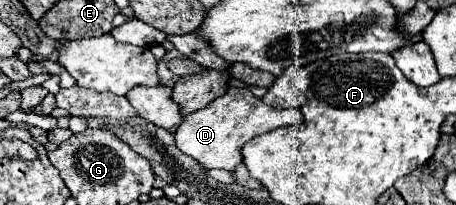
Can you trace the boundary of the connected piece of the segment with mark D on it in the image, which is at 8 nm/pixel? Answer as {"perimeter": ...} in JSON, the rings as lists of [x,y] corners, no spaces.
{"perimeter":[[[229,87],[225,95],[217,97],[205,109],[189,113],[177,127],[175,141],[183,153],[193,157],[203,167],[233,171],[237,163],[241,163],[241,147],[245,141],[277,127],[301,123],[303,117],[297,109],[275,109],[265,105],[263,99],[255,97],[249,87]]]}

